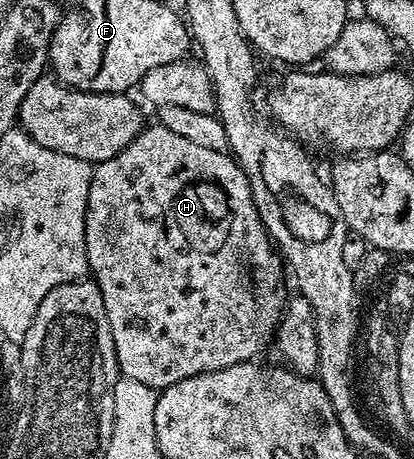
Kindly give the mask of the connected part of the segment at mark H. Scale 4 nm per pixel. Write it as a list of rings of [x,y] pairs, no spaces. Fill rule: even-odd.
[[[162,125],[154,126],[144,126],[132,143],[121,149],[115,157],[110,157],[104,163],[94,164],[85,213],[85,253],[90,278],[99,286],[101,297],[105,301],[105,317],[109,317],[109,329],[113,329],[113,345],[117,353],[120,376],[141,381],[141,385],[162,389],[177,381],[185,381],[185,377],[254,360],[255,354],[267,342],[270,344],[276,338],[276,327],[283,315],[284,304],[289,299],[289,292],[283,288],[284,268],[251,196],[247,174],[234,158],[227,151],[205,149],[204,146],[188,141]]]

